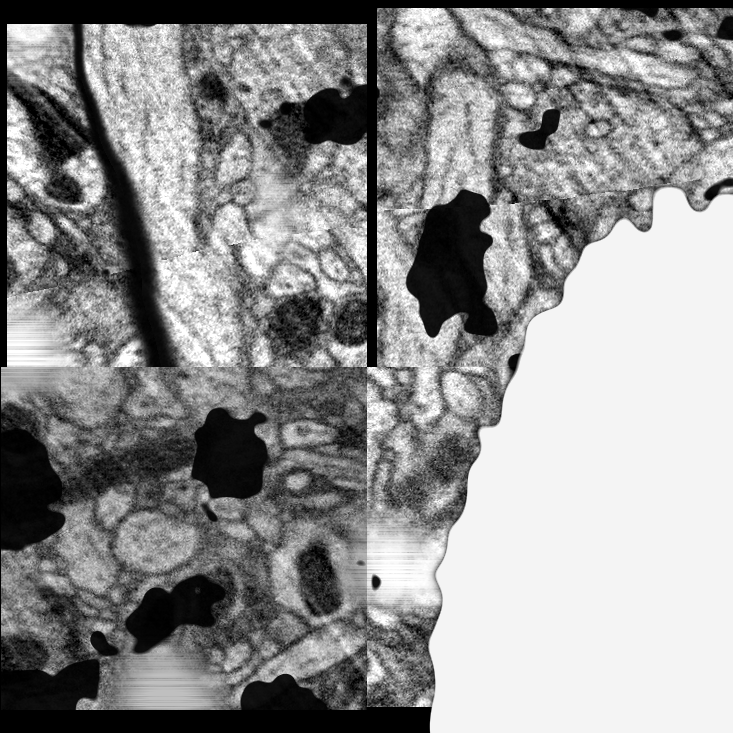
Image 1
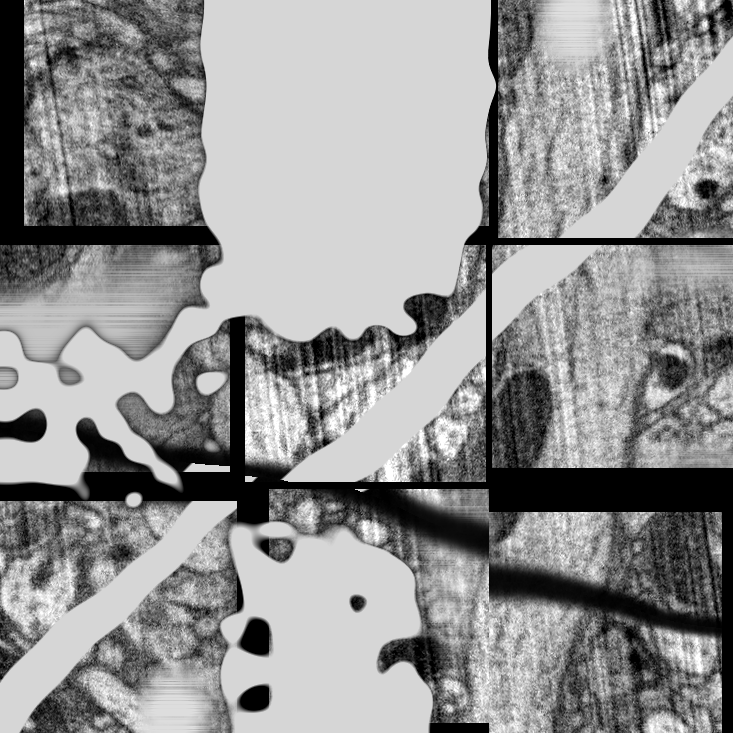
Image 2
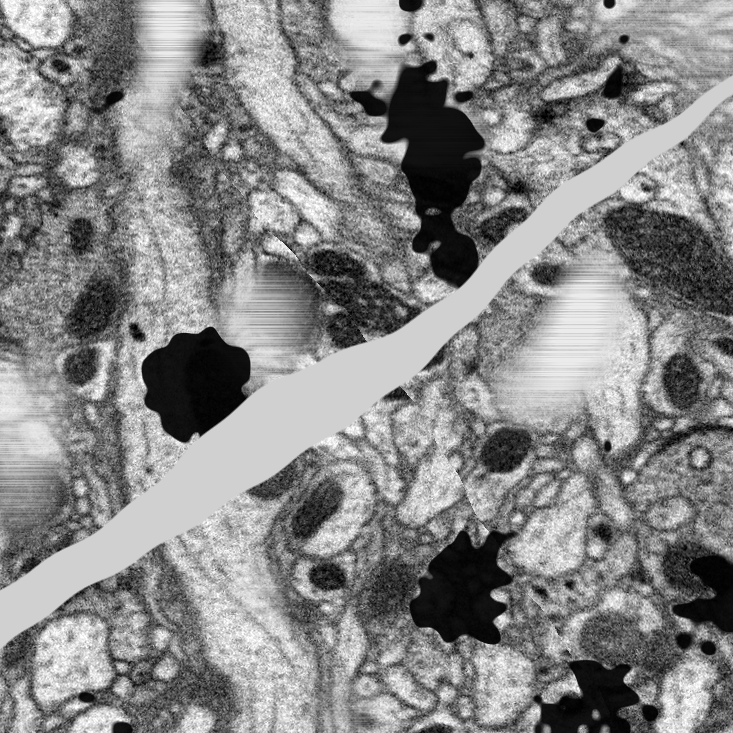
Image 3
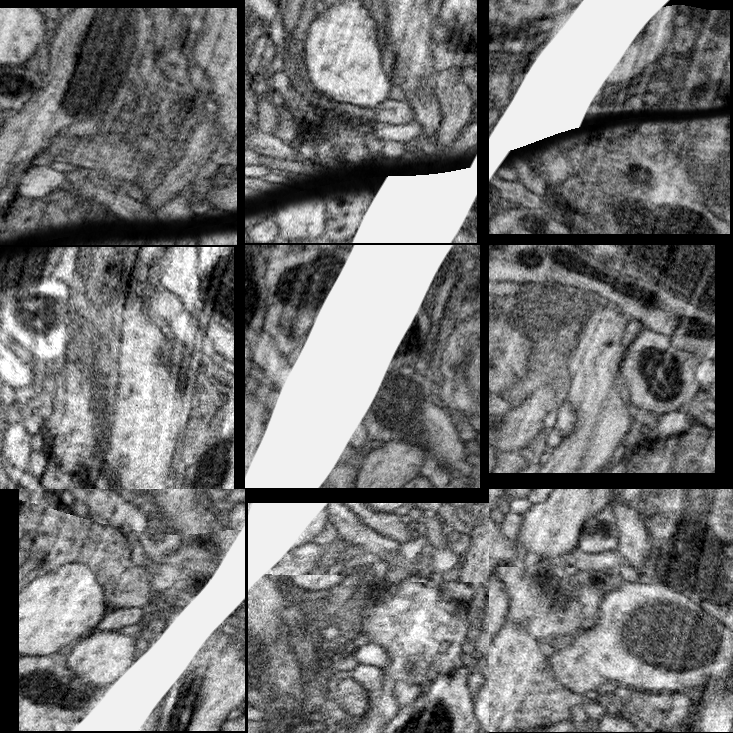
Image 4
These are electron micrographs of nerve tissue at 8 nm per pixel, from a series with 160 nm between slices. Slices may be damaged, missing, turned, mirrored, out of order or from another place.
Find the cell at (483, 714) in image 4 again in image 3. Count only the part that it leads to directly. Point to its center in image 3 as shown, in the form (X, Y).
(504, 685)

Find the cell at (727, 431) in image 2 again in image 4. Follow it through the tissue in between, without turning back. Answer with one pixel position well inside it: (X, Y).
(16, 447)

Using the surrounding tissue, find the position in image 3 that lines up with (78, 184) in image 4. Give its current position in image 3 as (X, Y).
(126, 168)

